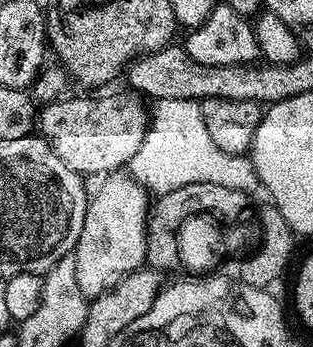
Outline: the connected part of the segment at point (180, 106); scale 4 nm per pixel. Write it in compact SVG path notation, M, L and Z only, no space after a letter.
M159 100L156 107L150 110L150 125L146 136L142 140L142 148L134 152L130 163L130 173L145 190L159 196L170 192L174 188L182 188L182 184L222 184L222 188L241 190L243 194L255 195L255 190L261 189L260 177L254 164L245 155L222 152L214 140L210 140L210 132L206 132L206 120L200 111L200 103L190 100Z

